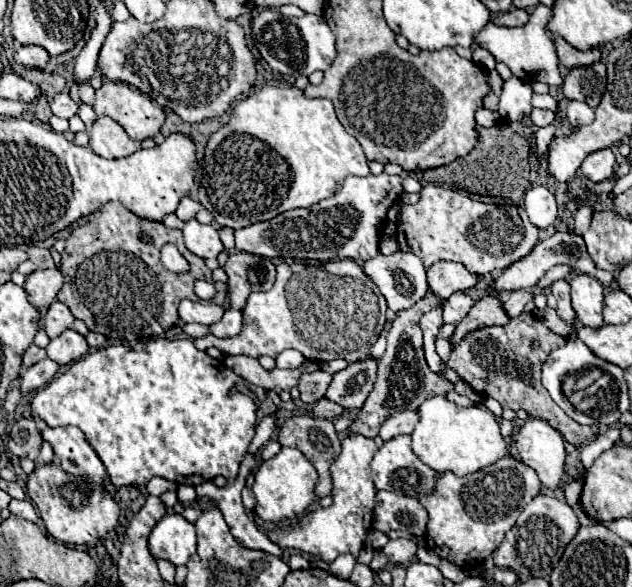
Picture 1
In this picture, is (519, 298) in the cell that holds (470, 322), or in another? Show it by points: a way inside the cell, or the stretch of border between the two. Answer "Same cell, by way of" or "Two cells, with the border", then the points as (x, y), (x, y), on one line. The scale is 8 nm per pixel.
Two cells, with the border (500, 296), (501, 302), (504, 304), (505, 312), (507, 313), (507, 316), (509, 316), (510, 319)

